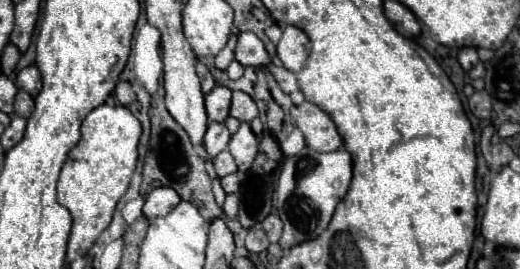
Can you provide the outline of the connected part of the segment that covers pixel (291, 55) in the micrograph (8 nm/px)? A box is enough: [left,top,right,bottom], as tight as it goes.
[277,25,309,73]

